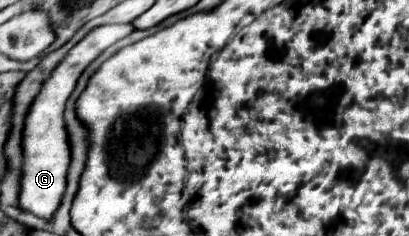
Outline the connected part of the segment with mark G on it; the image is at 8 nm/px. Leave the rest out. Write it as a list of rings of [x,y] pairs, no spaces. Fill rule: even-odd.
[[[108,24],[94,28],[88,32],[74,48],[68,50],[64,60],[52,70],[52,76],[44,80],[40,92],[36,94],[36,100],[32,102],[32,108],[28,110],[28,116],[24,118],[24,160],[22,160],[22,178],[20,178],[20,206],[40,218],[52,218],[56,208],[60,206],[62,194],[66,190],[66,172],[70,164],[70,144],[68,144],[68,132],[64,128],[64,104],[68,96],[72,94],[76,80],[84,72],[84,68],[110,44],[122,40],[132,32],[132,24]]]

